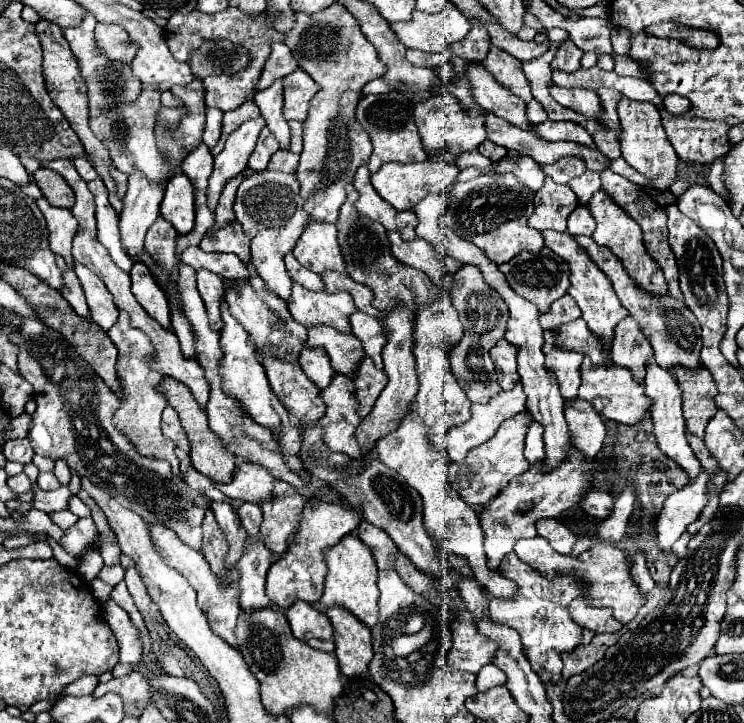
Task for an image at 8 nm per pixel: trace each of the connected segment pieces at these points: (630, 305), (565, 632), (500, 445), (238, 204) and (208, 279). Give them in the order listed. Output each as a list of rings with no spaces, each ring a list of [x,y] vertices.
[[[579,236],[575,240],[589,254],[589,258],[599,266],[599,270],[603,270],[605,276],[611,280],[617,298],[627,308],[629,316],[633,316],[633,320],[641,326],[645,338],[649,340],[649,344],[655,352],[657,364],[669,372],[673,372],[675,366],[681,366],[687,372],[699,372],[703,368],[703,362],[699,356],[699,352],[701,352],[701,326],[699,326],[697,318],[687,308],[683,308],[677,300],[673,300],[671,296],[665,296],[665,300],[653,300],[651,296],[637,292],[637,288],[633,288],[633,280],[629,280],[629,276],[625,276],[621,262],[617,260],[617,256],[613,256],[613,252],[609,252],[609,248],[601,248],[601,246],[593,244],[593,240],[587,236]]]
[[[511,552],[501,564],[499,572],[513,580],[517,584],[517,596],[511,600],[496,599],[489,604],[489,612],[495,622],[507,624],[515,628],[521,634],[525,656],[531,664],[531,668],[537,672],[541,682],[547,684],[557,684],[561,680],[561,654],[573,652],[581,644],[581,632],[583,628],[569,616],[569,602],[575,598],[581,598],[581,590],[585,590],[583,584],[579,584],[577,578],[573,576],[555,576],[553,580],[547,580],[547,576],[529,564],[525,564],[515,552]]]
[[[525,410],[521,412],[521,416],[505,420],[491,440],[471,448],[465,460],[461,462],[449,460],[447,484],[451,488],[457,488],[457,494],[469,506],[485,506],[489,500],[493,500],[493,496],[497,496],[497,492],[501,492],[501,488],[505,488],[505,484],[509,484],[509,480],[513,480],[513,476],[519,476],[529,468],[529,462],[523,456],[523,448],[525,448],[525,428],[531,420],[533,418]]]
[[[263,170],[259,174],[245,178],[235,198],[235,218],[243,226],[243,232],[251,238],[251,264],[257,276],[265,280],[265,288],[269,292],[289,302],[293,282],[287,276],[283,258],[295,248],[297,238],[309,224],[309,216],[303,210],[295,174]]]
[[[199,270],[197,272],[197,290],[205,302],[207,308],[207,316],[209,316],[209,326],[219,332],[223,328],[223,320],[221,320],[221,302],[225,300],[225,292],[227,292],[227,280],[209,272],[209,270]]]

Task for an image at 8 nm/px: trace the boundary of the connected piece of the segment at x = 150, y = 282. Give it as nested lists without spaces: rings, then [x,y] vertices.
[[[135,262],[129,276],[131,276],[131,282],[133,282],[133,294],[135,294],[137,302],[163,328],[169,328],[171,326],[169,302],[167,302],[167,296],[165,296],[163,288],[155,282],[151,270],[143,262]]]

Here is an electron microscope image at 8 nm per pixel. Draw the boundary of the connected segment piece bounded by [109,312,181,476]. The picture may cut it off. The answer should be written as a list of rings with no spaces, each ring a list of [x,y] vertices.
[[[121,312],[119,322],[109,330],[109,338],[119,350],[115,370],[121,382],[121,390],[123,390],[123,398],[119,398],[119,408],[113,416],[115,426],[129,438],[129,442],[137,448],[137,452],[141,452],[143,456],[151,456],[155,460],[167,460],[171,464],[173,474],[181,476],[179,460],[175,456],[175,444],[161,434],[161,412],[167,406],[167,400],[161,392],[155,390],[155,386],[161,384],[163,374],[153,372],[147,362],[147,358],[153,356],[153,346],[151,346],[149,336],[145,336],[141,330],[131,328],[129,316]]]

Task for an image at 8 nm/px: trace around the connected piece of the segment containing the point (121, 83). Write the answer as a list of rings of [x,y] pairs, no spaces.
[[[87,14],[85,22],[81,22],[81,26],[77,28],[69,28],[65,30],[65,38],[73,50],[73,54],[77,56],[79,62],[79,70],[81,76],[85,80],[87,86],[87,96],[89,96],[89,116],[95,118],[101,112],[111,112],[117,106],[123,104],[133,104],[137,100],[137,96],[141,94],[141,82],[137,78],[131,76],[131,64],[121,64],[121,62],[111,62],[97,46],[95,40],[95,16]]]

